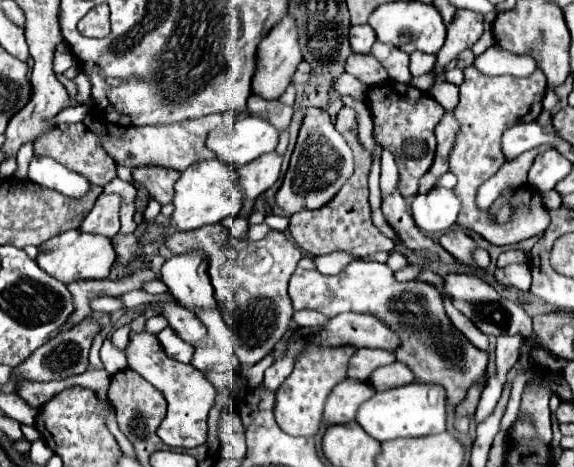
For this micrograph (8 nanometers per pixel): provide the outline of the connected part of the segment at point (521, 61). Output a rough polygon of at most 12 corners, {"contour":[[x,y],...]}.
{"contour":[[499,46],[477,56],[473,66],[487,76],[529,76],[531,56]]}

